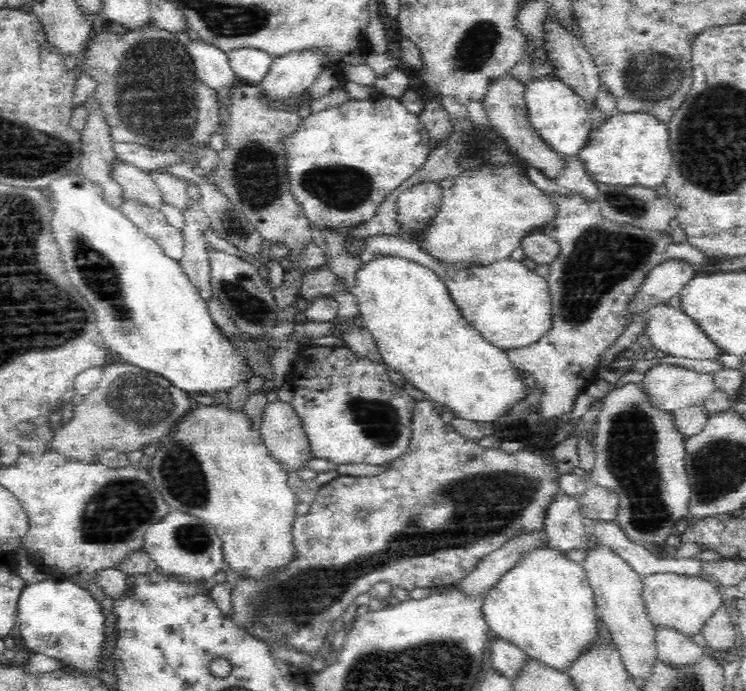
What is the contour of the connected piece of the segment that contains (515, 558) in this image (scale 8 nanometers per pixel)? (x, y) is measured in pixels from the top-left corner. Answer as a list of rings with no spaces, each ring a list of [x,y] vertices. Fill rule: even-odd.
[[[544,530],[525,531],[516,534],[500,548],[486,555],[470,574],[461,579],[461,586],[467,594],[480,594],[493,587],[518,562],[537,548],[549,546]]]

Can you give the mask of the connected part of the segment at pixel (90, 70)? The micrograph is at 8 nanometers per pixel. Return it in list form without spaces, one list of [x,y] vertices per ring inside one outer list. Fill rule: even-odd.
[[[153,21],[146,22],[138,31],[132,29],[124,34],[93,31],[76,65],[79,70],[90,75],[94,82],[94,92],[87,97],[89,109],[86,99],[72,108],[71,127],[81,131],[92,116],[102,115],[112,142],[136,143],[158,151],[158,154],[174,155],[174,164],[198,166],[201,156],[212,149],[212,134],[218,132],[224,135],[226,114],[225,107],[218,101],[217,92],[198,78],[191,56],[189,48],[180,44],[175,32],[154,25]]]

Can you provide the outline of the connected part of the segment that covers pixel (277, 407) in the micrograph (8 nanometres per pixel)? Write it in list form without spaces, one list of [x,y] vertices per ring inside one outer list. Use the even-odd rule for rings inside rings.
[[[276,401],[266,407],[264,422],[261,428],[261,439],[267,449],[267,454],[280,465],[294,470],[309,468],[310,460],[314,460],[309,438],[303,432],[298,416],[295,415],[290,403]]]

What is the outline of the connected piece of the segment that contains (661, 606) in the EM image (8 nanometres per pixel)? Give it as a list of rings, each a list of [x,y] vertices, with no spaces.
[[[672,573],[650,574],[642,577],[642,602],[646,618],[655,630],[666,628],[676,631],[686,638],[700,634],[705,624],[715,612],[725,604],[722,589],[719,584],[703,576],[692,578]]]

